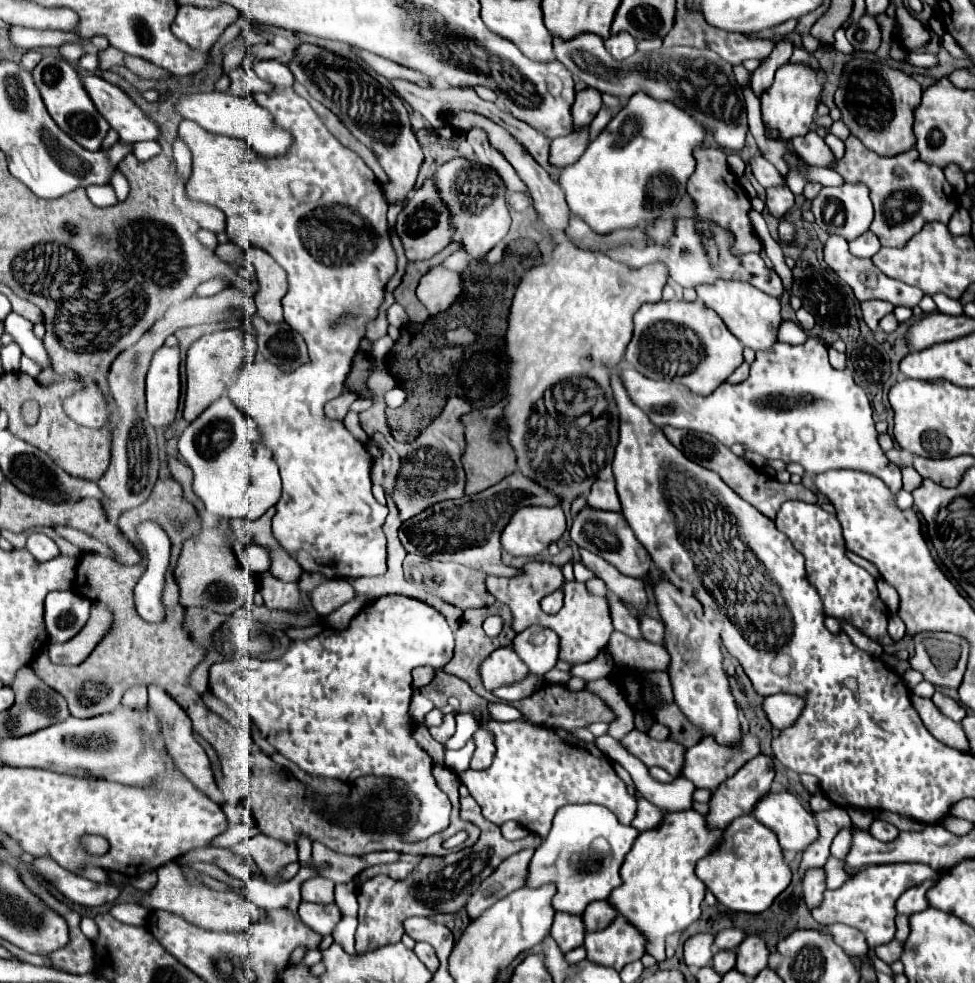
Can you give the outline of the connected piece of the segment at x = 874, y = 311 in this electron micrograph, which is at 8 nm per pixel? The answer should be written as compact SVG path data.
M870 299L870 301L862 301L862 315L864 315L864 321L866 325L876 331L878 329L878 321L892 313L894 305L892 303L886 303L886 301L878 301L878 299Z

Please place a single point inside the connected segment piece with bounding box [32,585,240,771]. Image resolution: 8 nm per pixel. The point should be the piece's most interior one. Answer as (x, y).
(135, 651)

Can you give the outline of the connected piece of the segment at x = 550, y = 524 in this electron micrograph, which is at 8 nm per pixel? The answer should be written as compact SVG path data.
M520 507L502 531L502 547L510 555L534 557L566 531L562 507Z

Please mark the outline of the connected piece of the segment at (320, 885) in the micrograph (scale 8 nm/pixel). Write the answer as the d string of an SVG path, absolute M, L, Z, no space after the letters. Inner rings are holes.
M326 877L308 879L302 883L302 899L312 903L334 903L334 881Z

